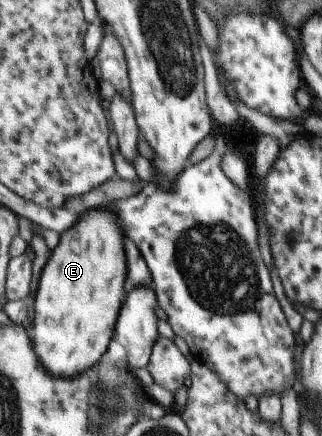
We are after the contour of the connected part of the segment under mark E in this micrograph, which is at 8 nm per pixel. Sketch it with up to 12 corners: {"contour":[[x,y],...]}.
{"contour":[[115,215],[59,235],[35,289],[35,359],[96,366],[123,297]]}

